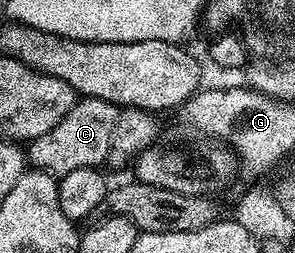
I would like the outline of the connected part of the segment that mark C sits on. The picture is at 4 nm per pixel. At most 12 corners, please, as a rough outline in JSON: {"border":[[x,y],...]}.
{"border":[[81,97],[26,146],[59,176],[107,159],[117,107]]}

